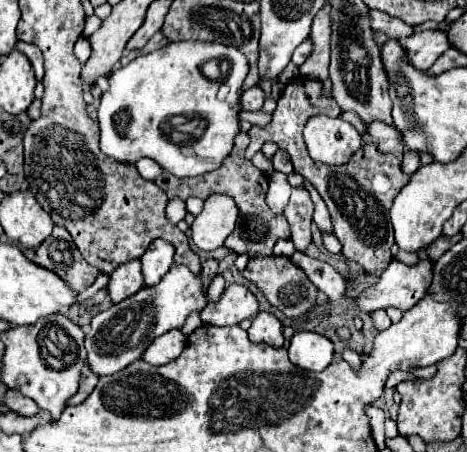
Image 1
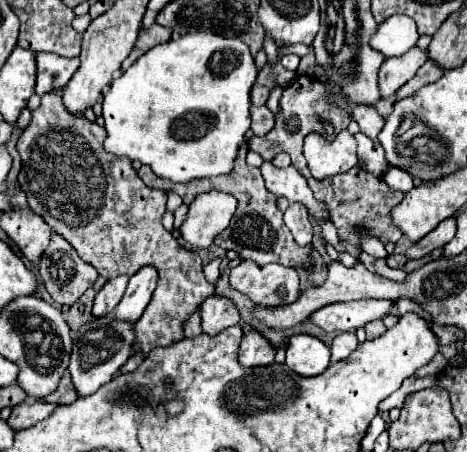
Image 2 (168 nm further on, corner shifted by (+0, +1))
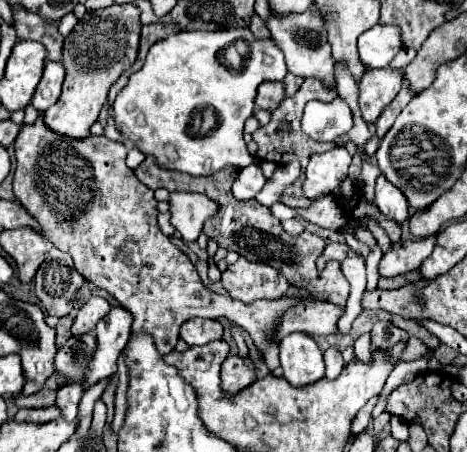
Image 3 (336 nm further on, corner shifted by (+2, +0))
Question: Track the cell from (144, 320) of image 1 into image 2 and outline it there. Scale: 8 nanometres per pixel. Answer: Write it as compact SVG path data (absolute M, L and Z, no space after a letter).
M101 316L83 324L77 336L73 334L73 352L71 352L69 372L77 388L77 394L81 398L97 392L103 384L107 384L119 372L119 368L131 358L133 328L135 324L125 324L125 320L113 320L113 316L105 316L105 318Z

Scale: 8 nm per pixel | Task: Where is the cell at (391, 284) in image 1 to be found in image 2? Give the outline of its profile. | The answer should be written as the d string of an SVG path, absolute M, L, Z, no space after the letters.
M353 300L353 302L335 302L319 308L311 314L311 322L315 322L325 332L349 332L365 326L371 320L383 318L391 312L395 302L391 300Z

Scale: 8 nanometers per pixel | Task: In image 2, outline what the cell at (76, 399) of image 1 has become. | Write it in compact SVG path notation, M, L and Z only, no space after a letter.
M65 372L63 378L61 378L61 382L59 382L59 388L53 394L49 394L47 398L43 398L43 400L51 402L51 404L71 404L77 398L79 396L77 396L77 390L73 388L73 382L69 380L69 372Z

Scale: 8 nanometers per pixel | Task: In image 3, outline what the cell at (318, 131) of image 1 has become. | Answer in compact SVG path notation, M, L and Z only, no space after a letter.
M335 147L327 153L313 155L303 181L303 195L307 199L317 199L321 195L331 195L339 183L347 177L351 165L351 155L345 147Z

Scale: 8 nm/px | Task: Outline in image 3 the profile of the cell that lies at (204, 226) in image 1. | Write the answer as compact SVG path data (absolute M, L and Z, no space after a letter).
M171 191L169 193L169 211L171 225L179 231L183 241L197 241L203 223L217 213L217 203L203 193Z

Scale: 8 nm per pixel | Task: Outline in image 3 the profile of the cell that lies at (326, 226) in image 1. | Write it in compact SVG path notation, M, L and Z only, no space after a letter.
M147 157L141 163L141 167L135 171L139 181L145 183L153 191L163 187L167 191L199 191L199 193L205 193L207 197L211 197L213 201L219 203L219 231L205 231L205 235L209 239L215 237L219 247L235 251L241 257L245 257L247 261L255 261L257 257L261 257L259 259L261 263L269 263L271 267L281 271L281 275L287 277L287 281L291 285L295 285L297 289L305 289L307 297L317 299L317 301L335 303L335 305L343 307L347 297L349 297L349 283L341 271L341 263L339 261L327 261L323 271L319 271L315 265L317 257L325 249L325 241L319 235L309 233L307 229L303 235L291 237L289 233L283 231L281 223L275 221L275 217L271 215L271 211L267 207L259 205L255 199L251 199L251 201L235 199L231 193L231 183L235 181L237 173L239 173L239 169L227 167L227 169L221 169L219 173L213 173L211 177L187 177L185 173L171 173L171 169L159 169L159 165L155 165L155 157Z

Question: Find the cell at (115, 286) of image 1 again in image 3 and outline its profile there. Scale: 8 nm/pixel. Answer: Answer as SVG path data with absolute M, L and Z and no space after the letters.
M91 297L77 313L73 325L71 325L71 335L79 337L83 333L91 333L99 319L103 319L109 313L111 305L103 297Z

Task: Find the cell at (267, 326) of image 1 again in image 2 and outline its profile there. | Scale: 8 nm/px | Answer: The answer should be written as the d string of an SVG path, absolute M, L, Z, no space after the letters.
M251 330L243 336L239 348L239 362L243 366L267 366L275 360L275 352L277 350L265 336L261 336L257 330Z

